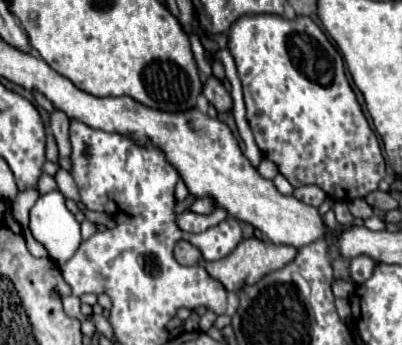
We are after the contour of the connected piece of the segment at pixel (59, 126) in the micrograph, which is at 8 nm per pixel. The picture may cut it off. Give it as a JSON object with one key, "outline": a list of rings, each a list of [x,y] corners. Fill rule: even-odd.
{"outline":[[[56,110],[52,114],[52,134],[56,138],[56,144],[58,144],[58,150],[60,150],[60,166],[64,170],[72,170],[72,162],[70,162],[70,154],[72,154],[72,148],[70,148],[70,140],[68,140],[68,124],[70,120],[66,118],[64,112]]]}

